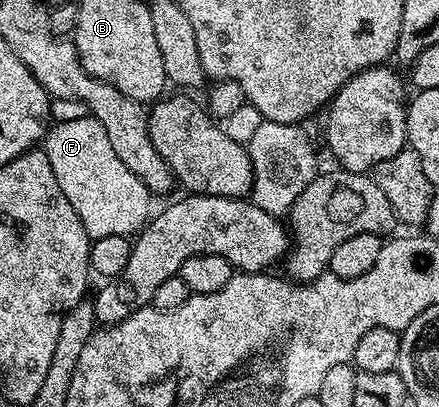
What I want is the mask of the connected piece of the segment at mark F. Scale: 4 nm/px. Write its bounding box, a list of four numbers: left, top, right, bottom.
[43,115,151,241]

